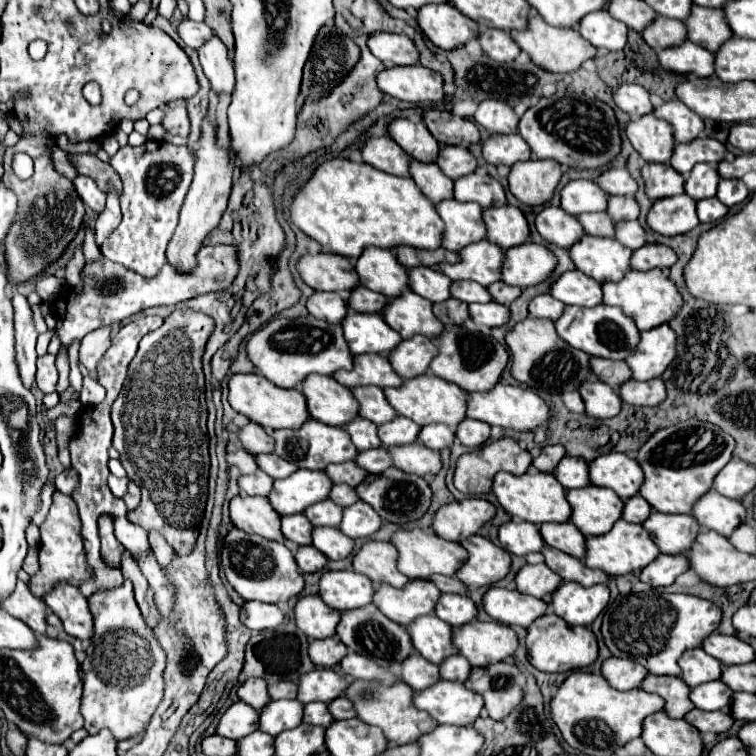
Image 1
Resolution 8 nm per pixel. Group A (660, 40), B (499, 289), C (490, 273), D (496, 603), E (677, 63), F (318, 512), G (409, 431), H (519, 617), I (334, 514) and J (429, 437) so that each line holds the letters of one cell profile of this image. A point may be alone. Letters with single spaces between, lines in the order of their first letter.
A
B
C
D H
E
F I
G
J

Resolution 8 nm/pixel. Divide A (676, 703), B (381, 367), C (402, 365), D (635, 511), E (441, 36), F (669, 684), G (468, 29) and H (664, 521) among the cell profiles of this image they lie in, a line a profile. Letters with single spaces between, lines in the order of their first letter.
A F
B
C
D
E G
H

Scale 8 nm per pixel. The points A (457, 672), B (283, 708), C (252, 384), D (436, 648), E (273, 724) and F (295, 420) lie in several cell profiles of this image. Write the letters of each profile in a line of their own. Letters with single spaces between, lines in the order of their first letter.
A
B E
C F
D

